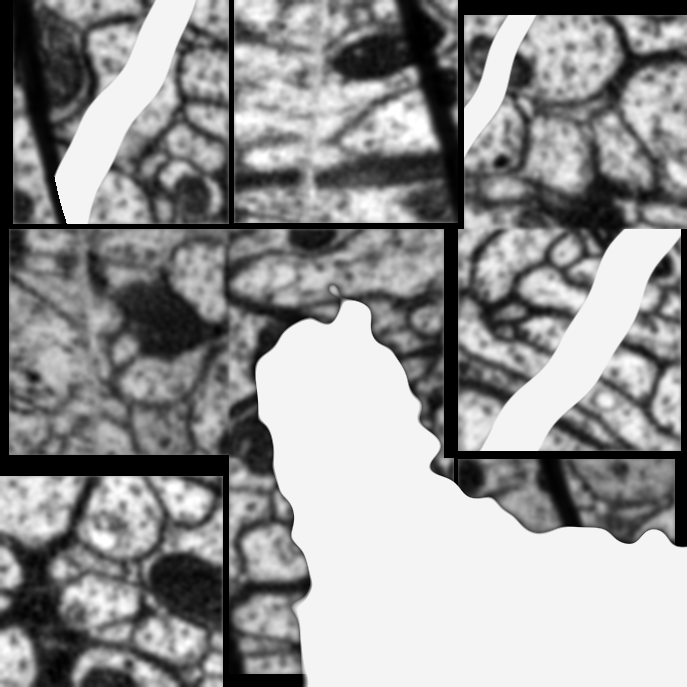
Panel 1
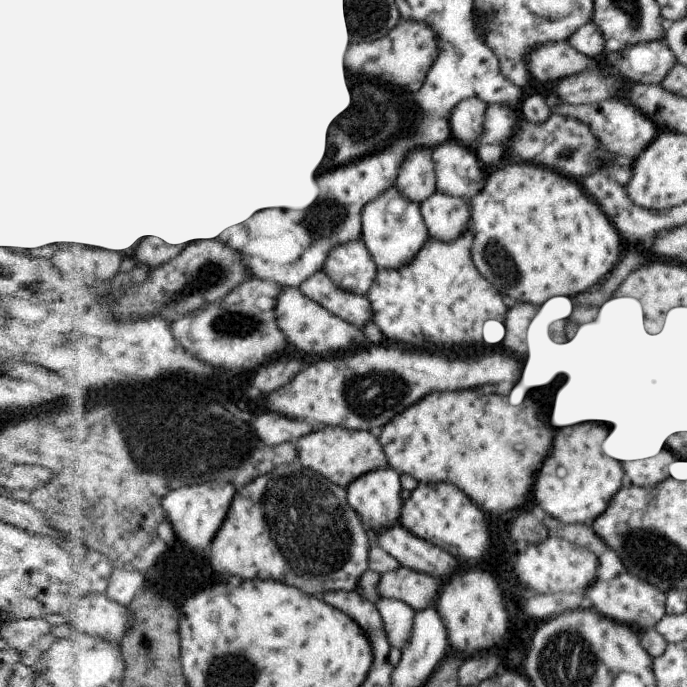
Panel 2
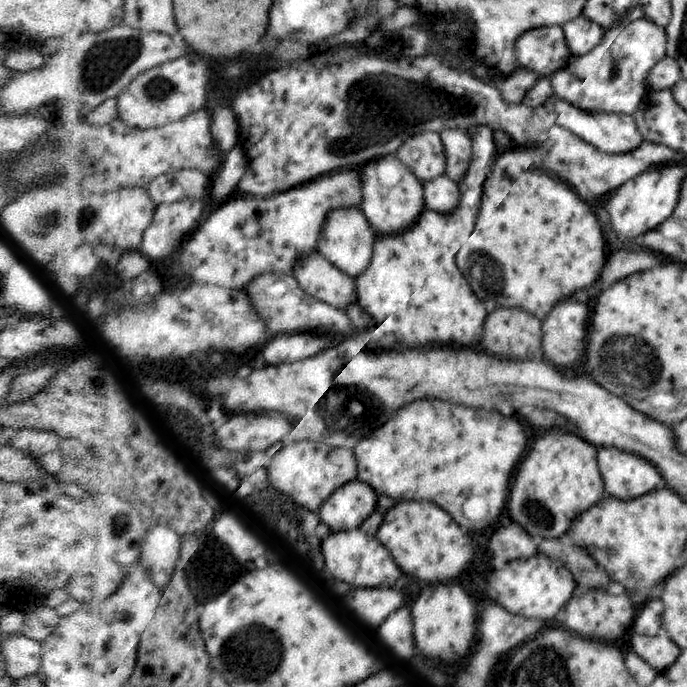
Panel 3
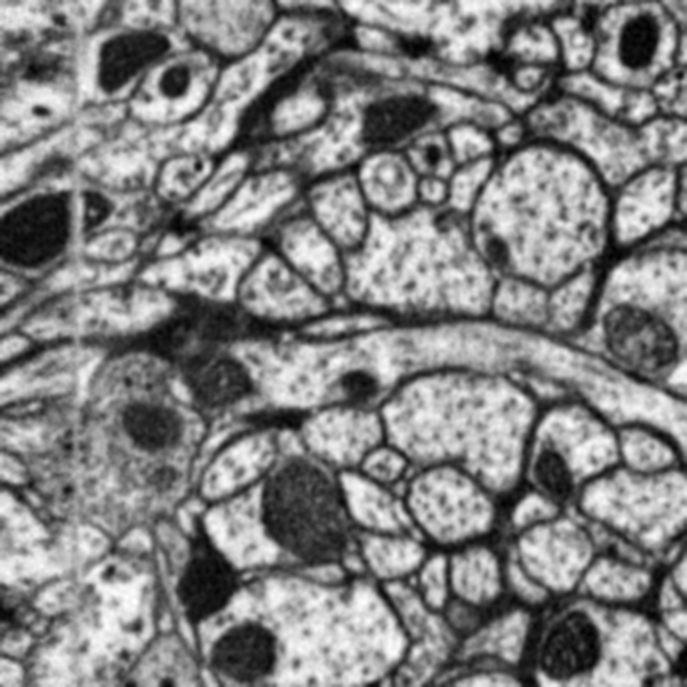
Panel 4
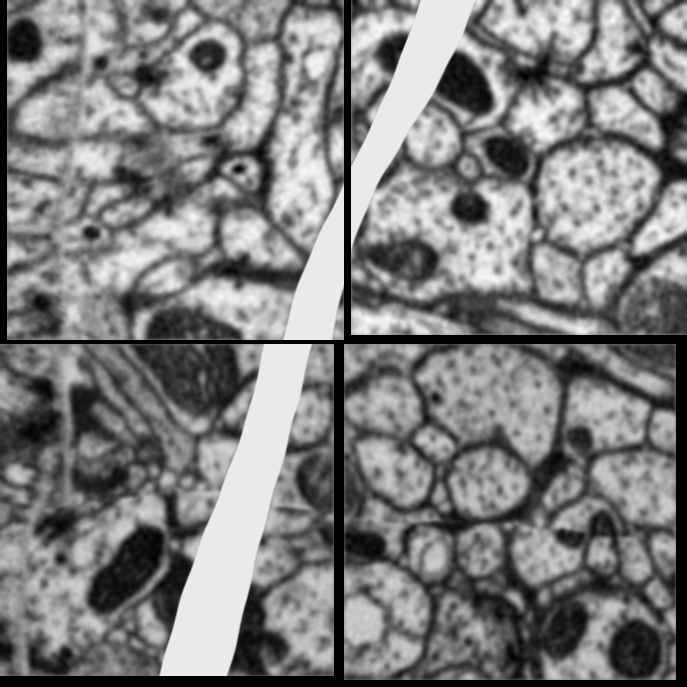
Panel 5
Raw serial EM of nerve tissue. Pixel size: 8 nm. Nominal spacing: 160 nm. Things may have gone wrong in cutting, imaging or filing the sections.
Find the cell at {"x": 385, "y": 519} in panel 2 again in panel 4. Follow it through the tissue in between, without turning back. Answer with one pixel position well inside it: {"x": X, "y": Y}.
{"x": 383, "y": 466}

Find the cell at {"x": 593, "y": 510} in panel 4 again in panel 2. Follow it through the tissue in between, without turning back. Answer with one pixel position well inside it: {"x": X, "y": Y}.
{"x": 662, "y": 534}

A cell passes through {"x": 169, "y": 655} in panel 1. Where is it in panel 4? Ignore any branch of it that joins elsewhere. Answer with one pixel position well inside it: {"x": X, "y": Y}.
{"x": 615, "y": 582}

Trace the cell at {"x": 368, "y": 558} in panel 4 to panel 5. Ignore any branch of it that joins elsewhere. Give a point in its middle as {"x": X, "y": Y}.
{"x": 381, "y": 534}

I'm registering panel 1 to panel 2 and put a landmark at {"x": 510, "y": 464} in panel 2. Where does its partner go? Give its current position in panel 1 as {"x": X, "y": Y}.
{"x": 39, "y": 490}

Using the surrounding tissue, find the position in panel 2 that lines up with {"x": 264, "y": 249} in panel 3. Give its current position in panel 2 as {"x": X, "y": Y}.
{"x": 267, "y": 250}

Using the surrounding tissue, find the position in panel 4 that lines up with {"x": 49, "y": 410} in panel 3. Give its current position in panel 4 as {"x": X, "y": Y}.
{"x": 19, "y": 442}

